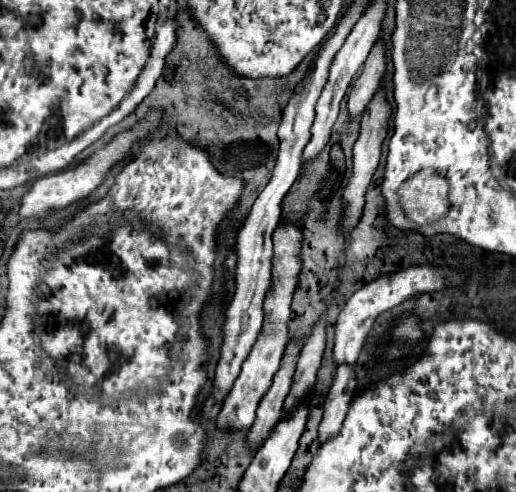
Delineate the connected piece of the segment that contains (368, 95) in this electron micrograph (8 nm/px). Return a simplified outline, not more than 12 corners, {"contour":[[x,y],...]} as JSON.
{"contour":[[377,40],[347,98],[351,120],[363,116],[385,72]]}

